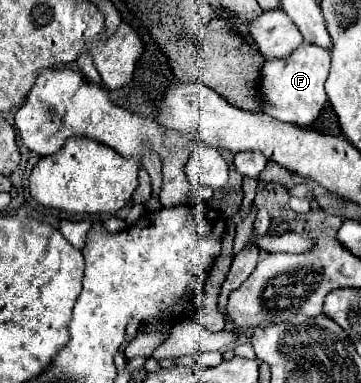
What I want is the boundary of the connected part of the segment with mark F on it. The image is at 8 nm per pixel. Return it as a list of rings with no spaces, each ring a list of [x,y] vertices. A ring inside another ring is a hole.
[[[301,43],[285,59],[265,59],[261,65],[259,83],[257,83],[257,89],[261,91],[261,97],[259,97],[261,111],[287,123],[311,125],[325,109],[325,103],[327,103],[327,93],[323,89],[323,83],[329,75],[329,65],[331,65],[329,51],[313,43]]]

